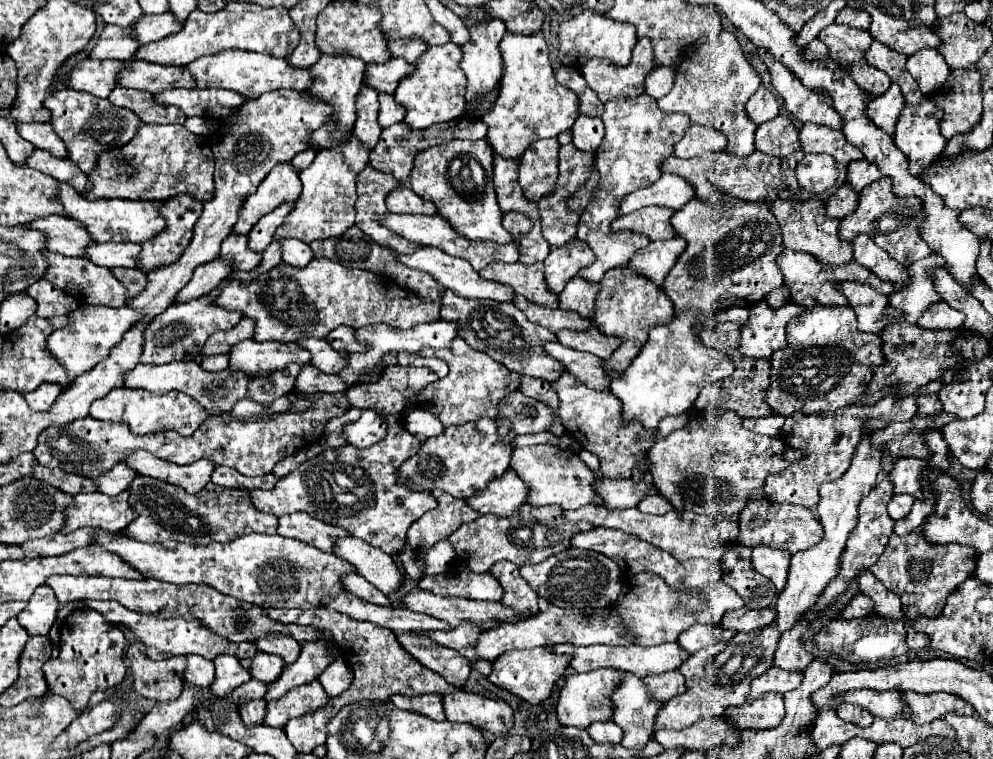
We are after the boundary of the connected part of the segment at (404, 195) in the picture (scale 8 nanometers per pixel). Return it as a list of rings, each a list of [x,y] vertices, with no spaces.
[[[407,185],[393,189],[387,195],[385,203],[387,203],[387,209],[391,213],[423,213],[423,215],[435,215],[437,213],[437,209],[431,201],[425,201]]]

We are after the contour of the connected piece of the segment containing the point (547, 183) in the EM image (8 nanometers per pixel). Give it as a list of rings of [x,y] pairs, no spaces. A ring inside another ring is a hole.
[[[541,139],[531,143],[531,147],[519,159],[519,185],[529,201],[539,201],[553,193],[559,177],[559,141]]]

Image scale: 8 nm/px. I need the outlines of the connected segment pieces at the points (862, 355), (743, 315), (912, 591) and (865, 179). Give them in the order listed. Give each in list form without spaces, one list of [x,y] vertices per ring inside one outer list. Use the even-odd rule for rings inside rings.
[[[817,305],[817,307],[811,307],[811,309],[805,309],[803,315],[799,315],[799,319],[795,319],[795,323],[789,323],[787,325],[787,347],[783,351],[777,351],[775,355],[771,355],[771,385],[767,387],[767,399],[765,403],[773,409],[773,413],[781,413],[781,415],[793,415],[797,411],[801,413],[813,413],[813,411],[837,411],[841,407],[847,407],[847,405],[853,405],[859,395],[865,393],[867,389],[867,383],[871,381],[871,367],[873,365],[879,365],[883,363],[883,353],[881,353],[881,337],[879,335],[871,335],[871,333],[863,333],[855,327],[855,313],[851,307],[843,307],[843,305]]]
[[[733,305],[733,307],[729,307],[725,311],[719,311],[715,315],[715,321],[719,321],[719,323],[723,323],[723,321],[735,321],[739,325],[745,325],[747,319],[749,319],[749,309],[747,307],[739,307],[739,305]]]
[[[921,531],[909,533],[909,535],[897,535],[893,533],[889,537],[889,543],[879,557],[879,563],[871,567],[871,573],[893,593],[899,595],[901,599],[901,611],[903,617],[901,621],[905,623],[907,629],[907,647],[911,651],[925,649],[927,647],[927,635],[917,633],[913,627],[913,619],[917,617],[939,617],[943,611],[943,603],[959,583],[969,579],[975,573],[975,563],[977,563],[977,553],[971,551],[971,547],[963,545],[935,545],[925,539]]]
[[[865,159],[853,161],[847,169],[847,181],[855,193],[861,193],[867,185],[871,185],[877,179],[881,179],[879,169],[873,163],[867,163]]]

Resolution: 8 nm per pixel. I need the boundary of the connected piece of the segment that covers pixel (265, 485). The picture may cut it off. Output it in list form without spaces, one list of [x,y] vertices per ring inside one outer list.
[[[217,465],[211,473],[211,481],[221,487],[235,487],[235,489],[271,489],[277,483],[275,475],[263,475],[263,477],[247,477],[231,467]]]

